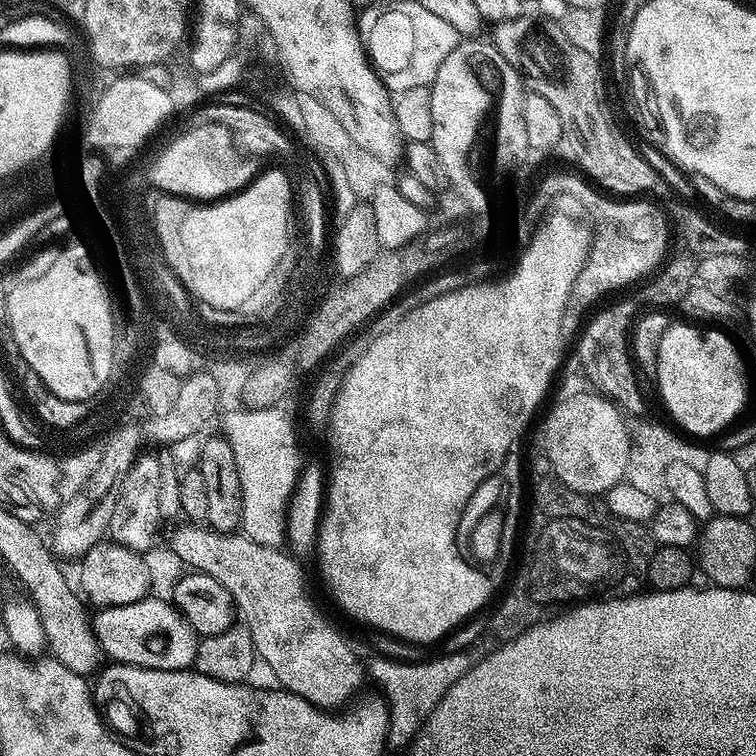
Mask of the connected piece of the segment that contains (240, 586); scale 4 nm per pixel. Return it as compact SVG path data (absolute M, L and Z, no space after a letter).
M204 526L204 542L202 546L196 546L196 558L188 563L187 567L189 569L195 570L197 572L205 572L207 576L212 576L218 582L222 582L222 586L226 586L226 590L232 596L232 602L236 605L236 610L239 619L242 623L248 627L250 634L254 638L254 646L256 647L257 657L265 664L270 671L276 675L275 683L279 687L283 688L285 692L293 692L298 694L302 698L306 698L310 703L319 705L320 708L325 710L337 709L343 700L348 699L356 690L356 687L360 684L360 679L365 679L366 672L356 661L356 652L351 648L350 645L344 641L344 636L340 632L336 632L336 628L328 620L323 620L320 617L320 612L318 609L312 605L312 600L308 597L308 592L304 589L304 572L301 565L298 563L295 556L289 554L287 551L281 550L279 548L271 548L270 546L258 546L258 542L251 535L240 536L241 534L233 534L230 532L214 532L211 528Z

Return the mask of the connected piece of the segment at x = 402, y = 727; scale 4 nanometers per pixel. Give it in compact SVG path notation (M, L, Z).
M467 651L449 652L441 654L437 660L421 659L419 662L401 662L397 659L388 659L387 656L377 655L376 660L366 664L366 672L369 677L380 683L383 699L388 705L388 738L387 747L407 749L416 734L427 720L428 715L438 706L438 702L466 674L472 667L473 657L468 657Z

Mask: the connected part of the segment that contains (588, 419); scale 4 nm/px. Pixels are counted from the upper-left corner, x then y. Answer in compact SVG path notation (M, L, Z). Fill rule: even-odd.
M589 391L576 392L558 401L542 423L546 426L547 449L552 457L547 463L551 475L570 490L589 498L600 498L623 481L624 471L618 464L608 462L627 462L631 439L620 408L605 395Z

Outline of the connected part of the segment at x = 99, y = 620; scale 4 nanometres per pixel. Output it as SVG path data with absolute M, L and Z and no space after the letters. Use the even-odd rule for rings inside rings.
M152 599L130 602L130 606L102 608L91 617L92 629L100 643L101 653L109 661L133 664L139 668L175 672L191 669L196 663L198 637L195 630L190 626L190 622L186 622L175 604L167 599Z

